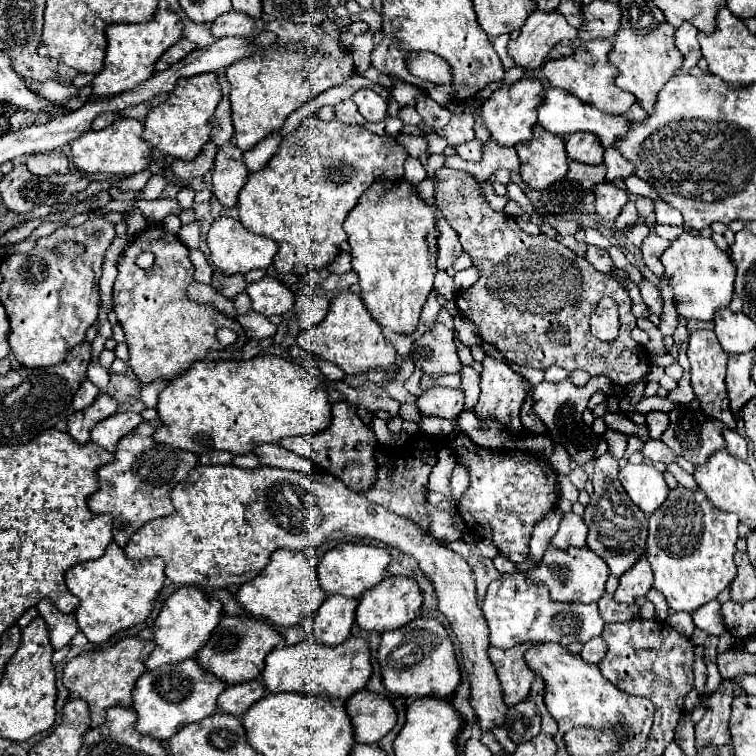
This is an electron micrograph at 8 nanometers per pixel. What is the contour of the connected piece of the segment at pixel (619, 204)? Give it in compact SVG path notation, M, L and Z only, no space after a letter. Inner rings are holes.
M608 181L596 185L594 195L596 195L596 213L606 221L614 221L628 201L628 193Z

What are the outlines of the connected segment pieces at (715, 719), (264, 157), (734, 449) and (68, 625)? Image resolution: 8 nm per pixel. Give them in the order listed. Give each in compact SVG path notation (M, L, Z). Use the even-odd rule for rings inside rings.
M726 679L720 685L716 695L708 695L708 709L702 721L696 727L696 751L704 751L706 747L720 747L722 743L730 743L728 719L730 719L730 705L734 699L736 685Z
M276 131L272 135L268 135L266 139L262 139L254 149L244 153L244 161L246 161L246 167L250 169L250 173L262 169L276 155L280 141L282 141L282 133Z
M722 429L722 435L724 435L724 441L726 441L726 449L732 453L732 455L736 455L736 457L740 457L740 459L748 459L748 445L746 445L746 441L736 433L736 431L732 431L732 429Z
M44 599L36 605L38 613L44 617L46 627L50 631L50 643L54 649L60 649L70 643L70 639L78 633L78 625L74 615L62 613L50 599Z

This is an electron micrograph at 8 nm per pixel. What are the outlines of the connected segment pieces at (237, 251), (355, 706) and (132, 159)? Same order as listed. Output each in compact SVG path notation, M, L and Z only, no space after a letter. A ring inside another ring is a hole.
M220 217L212 223L208 231L208 249L212 253L212 263L216 269L220 269L224 275L234 275L234 273L248 273L252 269L266 269L272 263L272 257L278 253L278 245L264 237L248 231L238 219L232 217Z
M366 689L358 691L352 695L352 699L346 701L346 711L354 729L356 743L372 745L396 725L396 711L390 699Z
M122 117L116 119L112 125L108 125L106 129L100 131L88 131L82 137L74 139L70 143L70 153L74 159L74 165L88 173L110 173L110 175L132 175L138 171L144 171L150 163L150 155L152 149L150 145L140 137L144 131L142 121L138 119L130 119L130 117Z

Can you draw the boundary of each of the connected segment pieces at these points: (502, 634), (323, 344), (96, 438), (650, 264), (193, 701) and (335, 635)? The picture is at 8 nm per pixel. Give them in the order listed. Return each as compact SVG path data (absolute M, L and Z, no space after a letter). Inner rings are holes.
M522 573L502 575L500 579L492 581L486 591L482 611L490 627L492 647L512 647L526 641L556 641L568 647L578 639L590 641L598 637L604 627L596 603L554 603L550 601L548 587L544 587L544 583L530 581Z
M340 291L336 297L332 297L324 321L304 331L298 337L298 345L326 361L332 361L344 373L364 373L372 367L390 367L396 361L394 347L384 339L380 327L368 319L362 299L350 291Z
M126 411L126 413L114 413L108 419L102 419L92 431L90 431L90 441L104 447L106 451L114 451L116 443L120 437L130 433L132 429L138 427L142 421L142 415Z
M650 233L646 239L644 239L644 243L642 243L642 259L644 259L644 265L656 275L656 277L662 277L662 273L664 273L664 267L662 267L662 263L660 263L660 255L662 255L662 251L668 247L668 239L662 239L662 237L658 237L658 235L654 235L654 233Z
M194 659L180 661L176 665L164 665L154 671L146 671L136 681L132 691L132 709L136 711L136 731L140 735L150 735L158 741L170 739L184 725L200 721L216 711L216 699L226 689L226 685L214 675L204 673Z
M328 595L320 609L312 615L312 621L310 617L304 619L302 627L326 647L340 645L354 625L356 603L356 599L348 599L344 595Z

